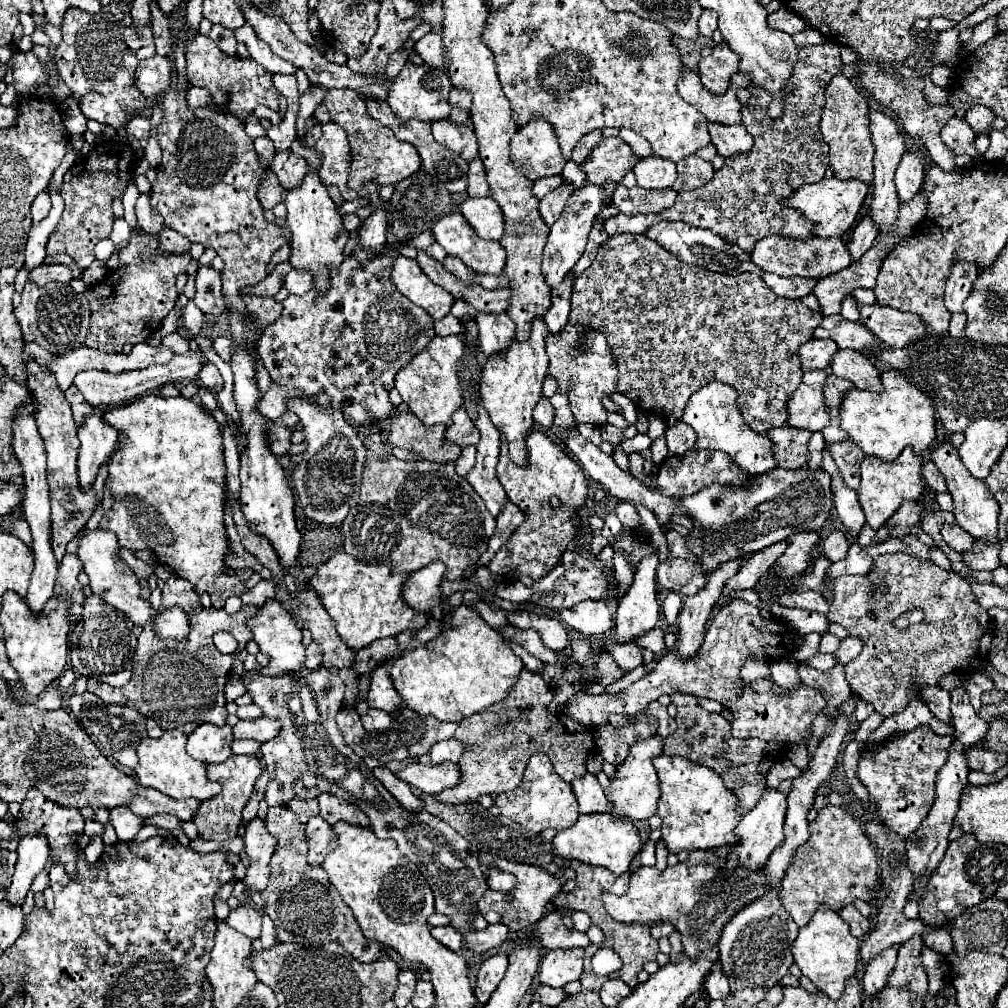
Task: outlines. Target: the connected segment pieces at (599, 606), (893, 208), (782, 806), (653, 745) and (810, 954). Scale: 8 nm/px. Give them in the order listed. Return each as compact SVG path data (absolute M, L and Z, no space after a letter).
M582 600L582 602L574 604L572 608L560 610L558 618L566 626L570 626L586 636L604 634L612 628L612 614L602 600Z
M870 110L870 132L872 132L872 142L876 148L876 156L874 156L874 200L870 204L870 208L874 208L874 220L882 230L892 230L894 222L896 222L896 212L898 212L898 194L894 188L894 172L898 168L898 160L902 156L902 152L906 150L906 142L904 136L900 132L900 126L896 124L896 120L892 120L890 114L884 112L876 112Z
M764 788L758 804L740 820L740 824L736 826L736 834L740 836L738 846L732 850L732 854L728 856L726 862L726 872L734 872L740 866L746 866L750 870L758 870L766 864L768 856L772 854L772 850L782 844L782 826L784 826L784 818L786 818L786 808L788 808L788 794L778 790L778 788Z
M654 734L642 742L636 742L630 748L628 758L616 768L616 778L610 784L610 802L614 804L614 814L628 820L648 820L652 814L656 814L656 804L660 798L658 788L658 776L652 766L652 758L660 756L664 750L664 738Z
M822 904L814 912L812 920L800 928L798 938L792 944L792 954L794 954L794 962L800 966L802 974L808 976L816 984L818 990L826 992L832 1000L838 1000L844 990L846 978L854 976L854 972L856 972L860 940L850 934L850 928L840 920L838 912L834 912L834 910L826 908L826 904Z

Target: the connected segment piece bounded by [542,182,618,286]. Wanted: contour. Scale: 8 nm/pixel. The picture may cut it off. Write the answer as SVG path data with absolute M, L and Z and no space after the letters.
M606 182L606 184L592 184L592 186L584 186L582 190L578 188L570 198L568 204L562 212L562 216L558 218L558 222L554 222L550 226L550 236L544 248L544 262L542 262L542 272L546 274L546 282L548 286L556 286L558 282L562 282L564 274L570 272L574 268L574 264L578 262L578 258L584 252L590 228L596 220L596 214L602 210L604 206L604 196L612 196L614 190L618 188L618 182Z

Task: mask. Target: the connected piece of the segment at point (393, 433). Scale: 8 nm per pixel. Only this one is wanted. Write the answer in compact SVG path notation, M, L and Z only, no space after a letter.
M398 412L390 418L388 424L390 442L398 448L406 448L422 456L428 462L448 462L456 460L462 448L454 442L444 440L446 426L422 424L412 412Z

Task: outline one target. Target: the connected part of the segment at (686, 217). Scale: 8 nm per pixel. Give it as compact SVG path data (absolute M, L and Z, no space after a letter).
M824 42L798 48L798 64L792 68L792 74L782 88L786 98L782 106L784 114L780 118L770 118L766 112L774 96L760 86L748 86L750 98L746 104L742 104L742 122L754 138L750 152L724 158L724 166L714 172L708 184L694 192L678 194L676 204L662 214L618 214L606 220L606 232L610 236L622 232L642 234L648 226L660 220L682 220L696 228L718 234L724 242L740 246L748 254L754 250L756 242L766 236L786 236L794 240L818 238L814 234L814 224L800 210L788 208L786 200L800 186L824 178L828 168L828 144L820 134L824 92L830 80L842 72L842 68L844 64L836 44Z

